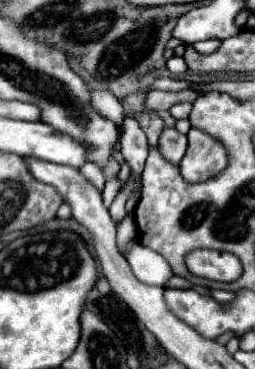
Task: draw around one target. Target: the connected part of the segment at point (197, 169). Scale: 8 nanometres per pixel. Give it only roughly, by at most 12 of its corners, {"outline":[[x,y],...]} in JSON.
{"outline":[[190,128],[180,174],[204,182],[228,166],[214,136]]}

